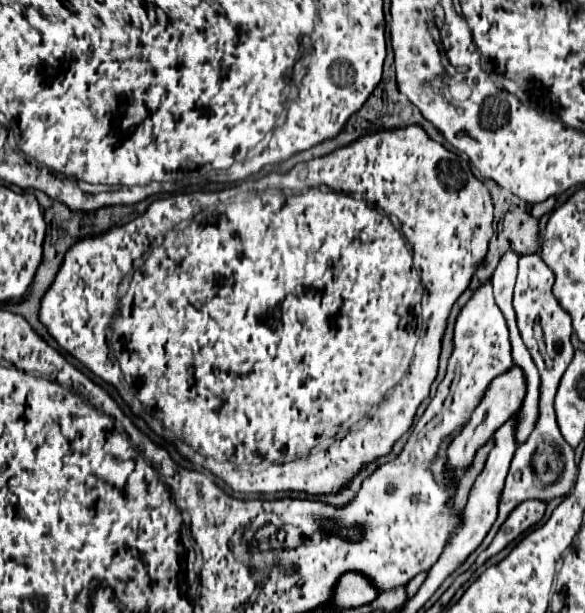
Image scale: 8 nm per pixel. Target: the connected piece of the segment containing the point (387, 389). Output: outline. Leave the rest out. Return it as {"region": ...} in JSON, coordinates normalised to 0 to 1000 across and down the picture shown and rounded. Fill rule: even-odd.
{"region":[[[703,204],[696,210],[621,220],[607,233],[583,240],[552,259],[535,259],[521,266],[521,276],[528,279],[528,285],[518,295],[511,292],[511,276],[504,272],[492,282],[465,281],[438,294],[434,312],[419,305],[419,295],[385,305],[378,312],[344,312],[344,318],[356,318],[356,333],[344,334],[342,326],[337,330],[333,316],[306,316],[272,325],[251,341],[248,351],[234,354],[231,361],[193,370],[176,383],[132,393],[111,416],[94,462],[70,488],[67,520],[111,573],[132,582],[176,622],[197,628],[207,648],[221,657],[221,664],[227,664],[234,677],[248,680],[251,664],[265,680],[279,687],[285,700],[299,706],[303,716],[320,719],[323,729],[350,742],[350,752],[357,752],[354,746],[361,746],[371,759],[364,772],[405,804],[518,801],[528,808],[569,808],[607,778],[617,759],[634,755],[638,749],[668,736],[672,723],[692,703],[699,703],[713,664],[733,644],[733,631],[747,615],[747,586],[768,507],[785,481],[798,471],[805,449],[826,426],[836,390],[844,380],[843,331],[836,308],[809,285],[802,266],[788,269],[788,256],[781,285],[781,253],[764,246],[747,230],[733,227],[733,220],[720,207]],[[347,339],[362,339],[364,354],[350,354],[344,361],[330,357]],[[320,354],[323,361],[330,357],[323,370],[316,377],[303,377],[299,367],[320,361]],[[279,380],[285,380],[279,400],[265,403],[258,419],[231,439],[224,468],[207,488],[203,501],[200,475],[207,458],[227,442],[227,429],[241,423],[258,396]],[[190,511],[197,511],[200,517],[193,524],[193,546],[183,563],[179,543],[190,533]]]}

